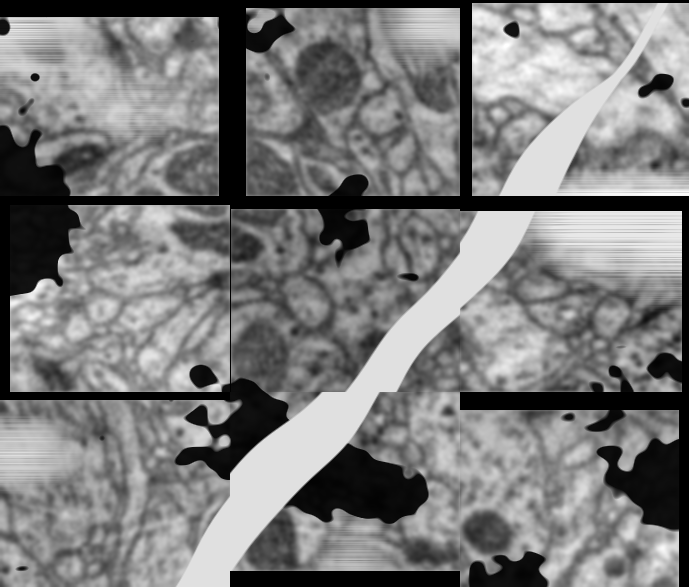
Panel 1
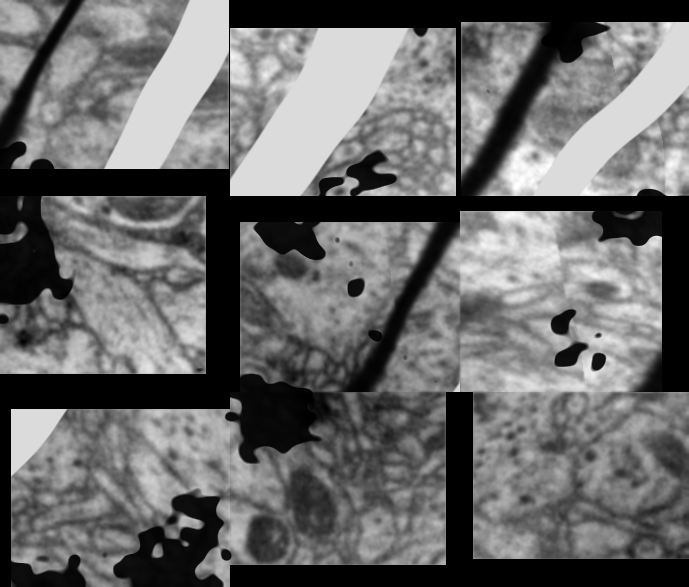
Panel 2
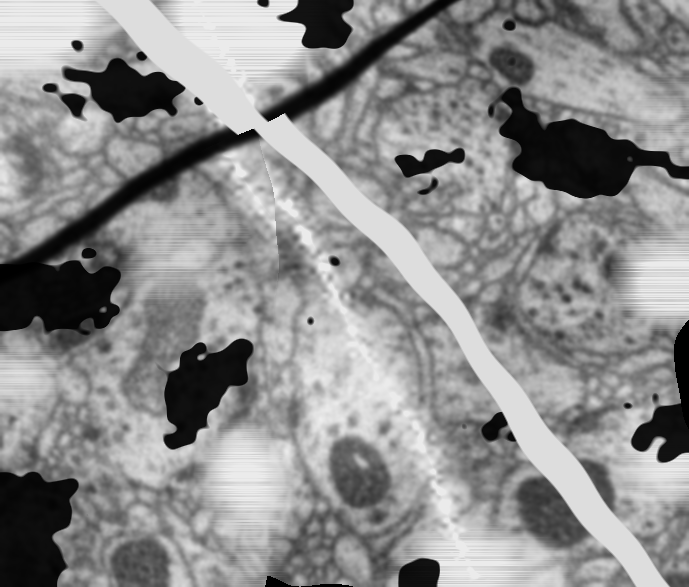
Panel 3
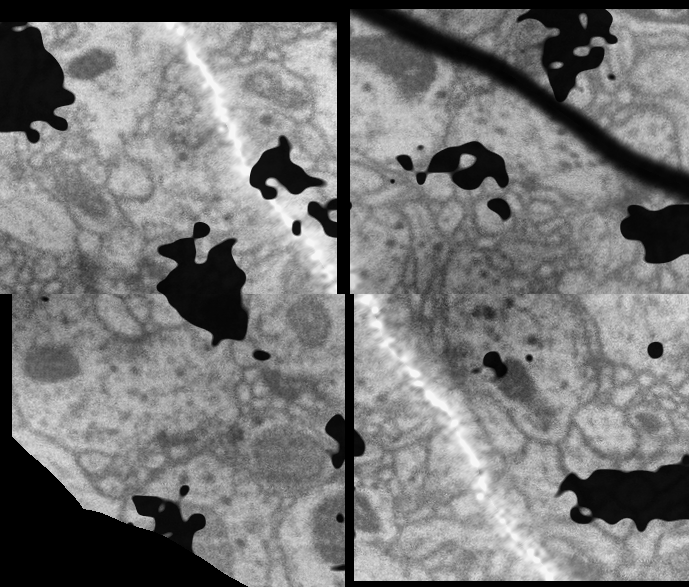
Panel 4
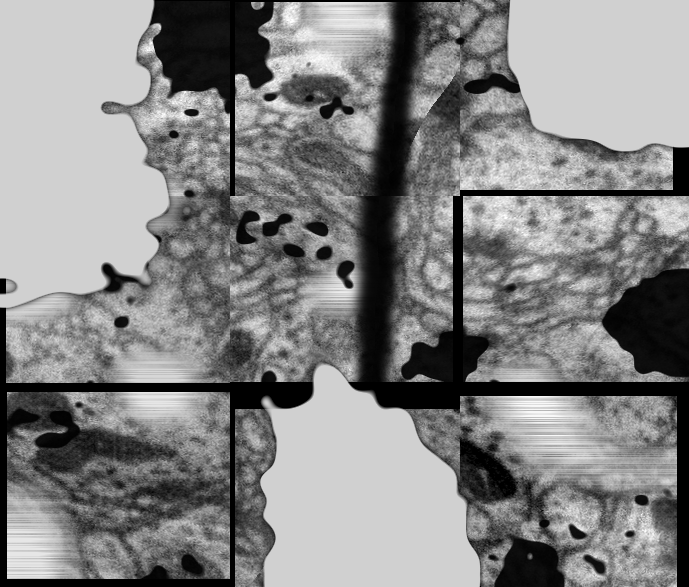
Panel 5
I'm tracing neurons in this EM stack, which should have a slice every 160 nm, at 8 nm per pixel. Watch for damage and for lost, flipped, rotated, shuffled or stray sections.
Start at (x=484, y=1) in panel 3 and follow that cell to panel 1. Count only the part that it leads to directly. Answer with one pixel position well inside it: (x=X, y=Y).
(x=564, y=10)

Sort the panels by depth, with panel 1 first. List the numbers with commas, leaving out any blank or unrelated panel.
1, 3, 5, 4, 2

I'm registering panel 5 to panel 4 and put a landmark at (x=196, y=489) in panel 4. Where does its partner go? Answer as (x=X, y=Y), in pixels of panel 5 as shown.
(x=197, y=533)

